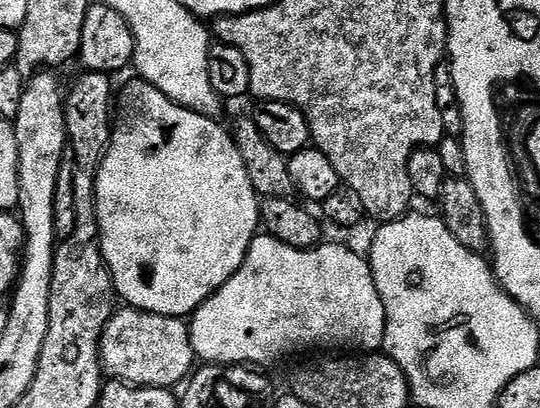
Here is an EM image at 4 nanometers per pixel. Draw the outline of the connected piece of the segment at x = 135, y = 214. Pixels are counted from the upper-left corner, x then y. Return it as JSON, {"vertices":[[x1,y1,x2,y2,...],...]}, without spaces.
{"vertices":[[132,79,125,86,120,86,115,97,115,125,109,134,109,146,105,152,105,164,97,176,97,226,101,232,101,253,105,256,105,265,113,277,113,288,116,296,121,297,126,306,141,309,147,313,158,313,159,316,188,318,200,305,227,279,239,271,254,237,259,233,261,210,256,191,251,187,251,179,247,179,247,167,243,167,243,155,239,155,239,147,233,141,233,134,224,129,217,121,204,117,197,109,179,107,163,91,151,87,151,83,140,79]]}

